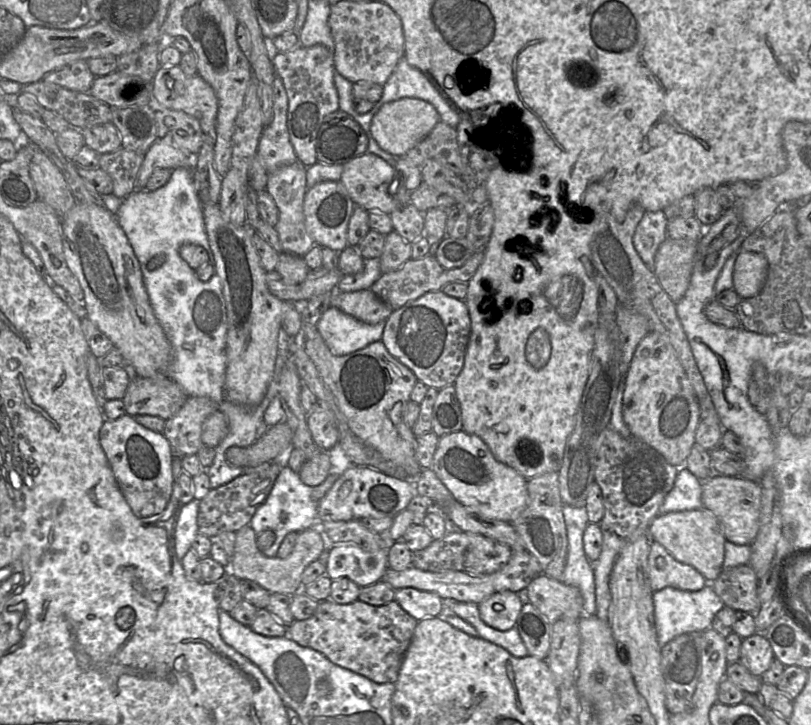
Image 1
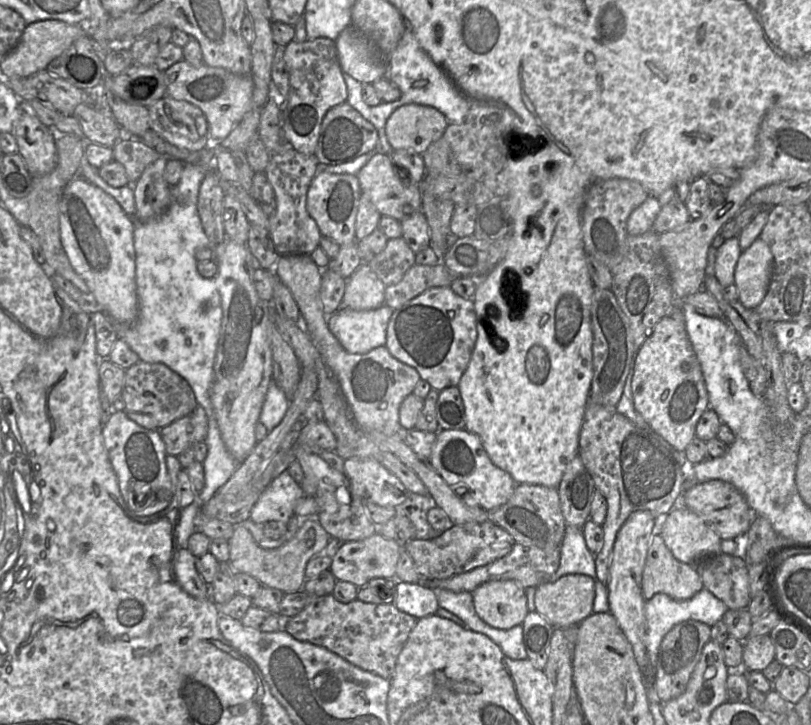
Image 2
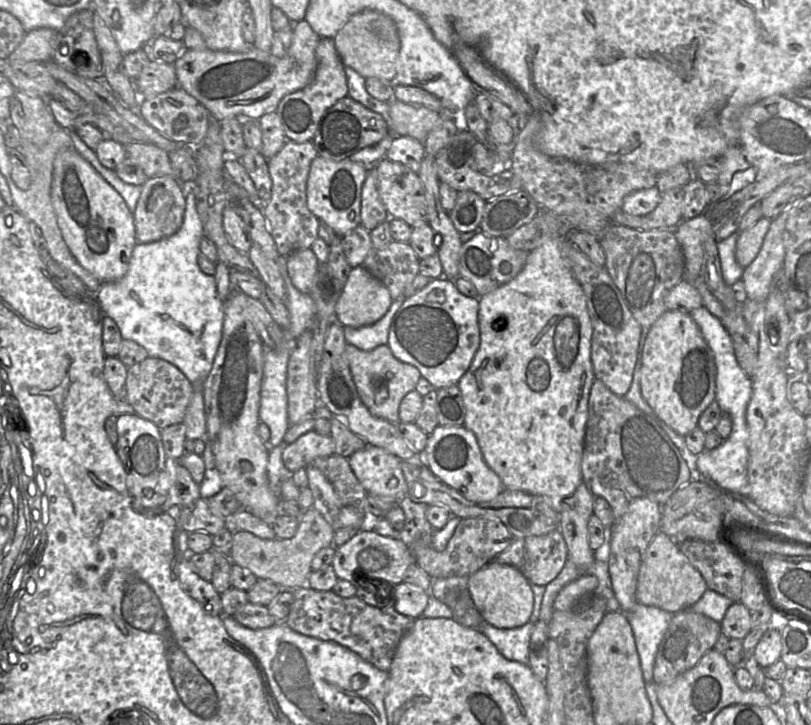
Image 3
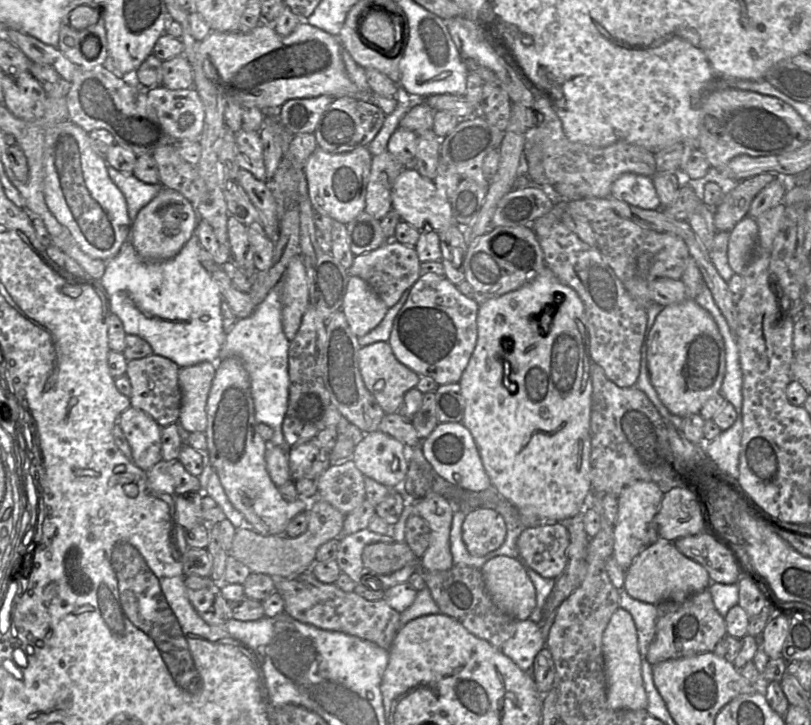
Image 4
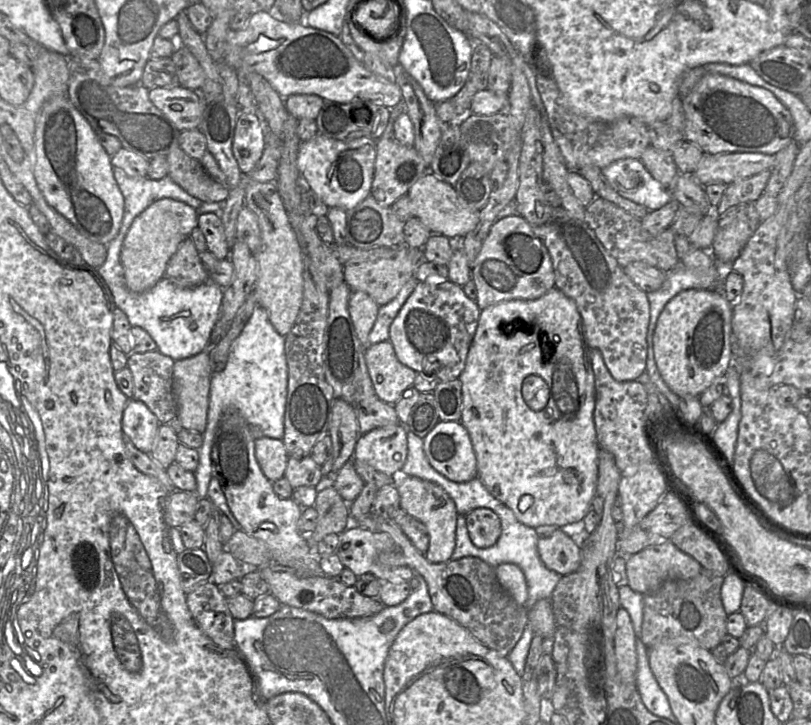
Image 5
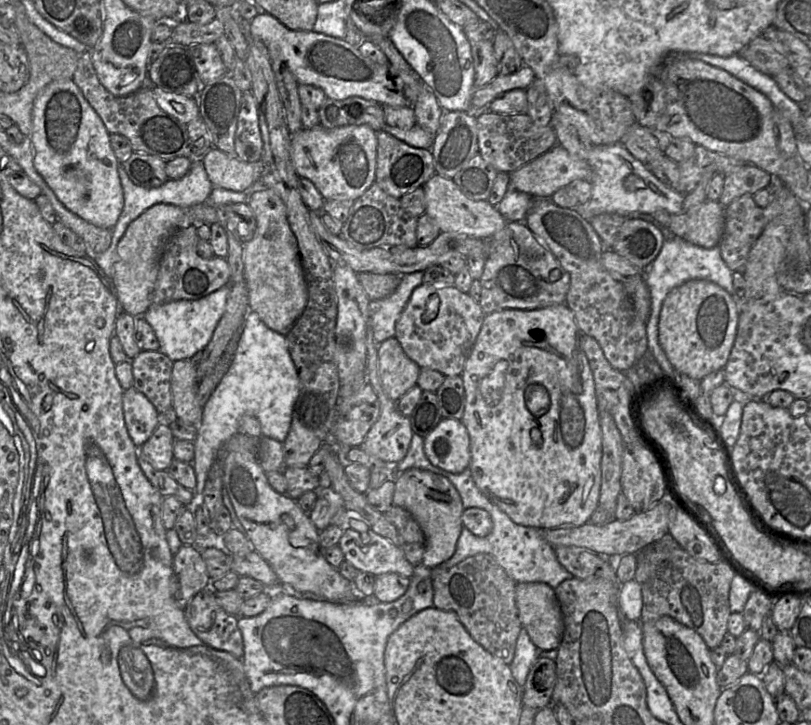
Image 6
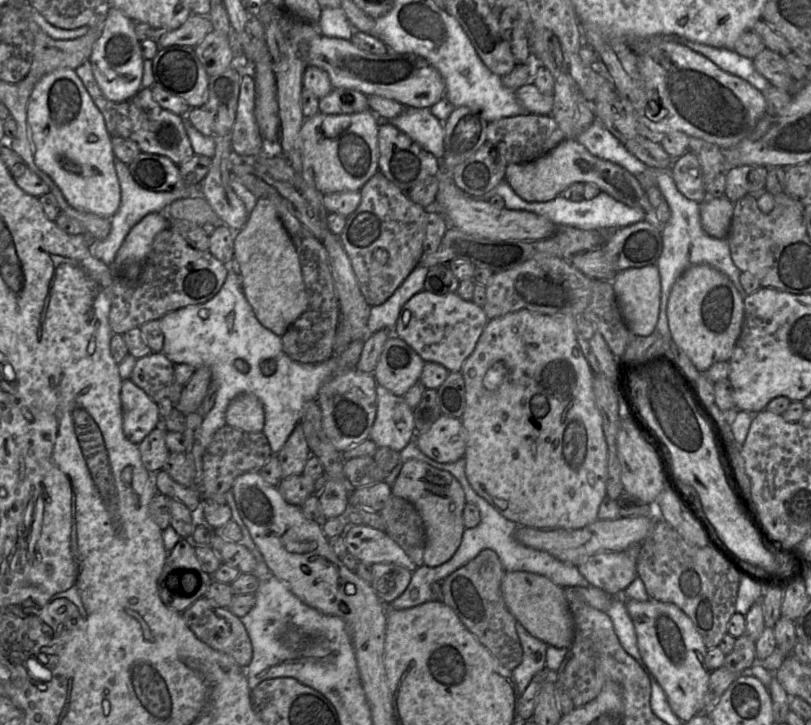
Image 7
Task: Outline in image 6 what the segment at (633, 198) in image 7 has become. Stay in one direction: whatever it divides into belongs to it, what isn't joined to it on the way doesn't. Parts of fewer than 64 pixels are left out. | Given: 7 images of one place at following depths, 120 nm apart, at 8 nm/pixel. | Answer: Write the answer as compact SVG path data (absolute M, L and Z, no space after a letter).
M556 145L538 158L510 173L510 189L532 197L550 198L558 189L575 180L590 180L592 169L586 160L572 156L564 147Z

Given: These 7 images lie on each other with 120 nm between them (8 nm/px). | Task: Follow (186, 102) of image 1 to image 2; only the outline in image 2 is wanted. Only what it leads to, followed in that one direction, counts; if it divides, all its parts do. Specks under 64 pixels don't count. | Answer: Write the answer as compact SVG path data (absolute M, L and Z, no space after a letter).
M184 59L170 66L164 73L166 95L175 100L189 102L203 112L208 123L210 144L221 145L221 142L250 109L254 86L250 74L237 75L204 63L194 66Z

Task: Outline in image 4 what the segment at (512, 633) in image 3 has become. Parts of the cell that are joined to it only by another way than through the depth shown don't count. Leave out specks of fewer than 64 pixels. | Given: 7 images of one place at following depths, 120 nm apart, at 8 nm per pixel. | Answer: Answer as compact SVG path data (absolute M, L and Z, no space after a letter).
M528 618L517 621L515 635L507 640L500 650L521 670L531 672L535 657L544 647L540 625Z

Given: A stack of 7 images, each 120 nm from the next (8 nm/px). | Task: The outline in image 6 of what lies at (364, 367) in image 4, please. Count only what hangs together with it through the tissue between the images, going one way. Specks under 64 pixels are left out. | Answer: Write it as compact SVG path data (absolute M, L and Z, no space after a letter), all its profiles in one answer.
M395 337L377 346L378 375L386 395L397 402L417 383L421 368L404 352Z

